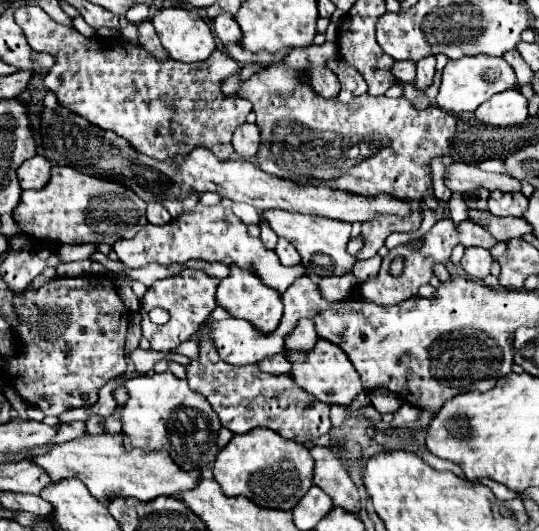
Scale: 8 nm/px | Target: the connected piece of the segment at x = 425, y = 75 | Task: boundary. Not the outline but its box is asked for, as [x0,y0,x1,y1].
[413,57,435,91]

